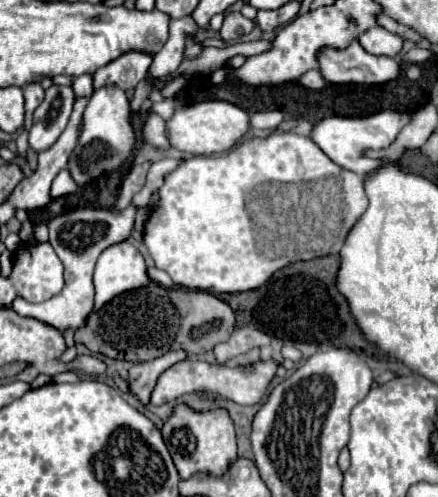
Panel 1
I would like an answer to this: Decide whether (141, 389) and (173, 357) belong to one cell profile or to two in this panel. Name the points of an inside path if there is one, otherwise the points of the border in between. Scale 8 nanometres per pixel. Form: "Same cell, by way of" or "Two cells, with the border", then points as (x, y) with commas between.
Same cell, by way of (138, 387)

